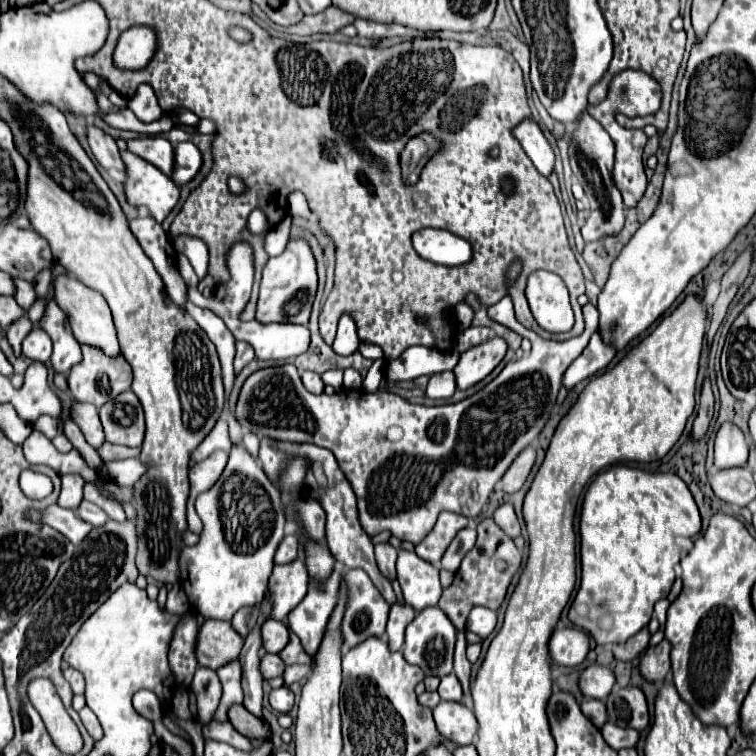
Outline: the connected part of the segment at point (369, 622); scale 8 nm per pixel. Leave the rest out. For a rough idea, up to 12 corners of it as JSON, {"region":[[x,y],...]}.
{"region":[[365,571],[345,573],[343,651],[383,637],[389,603]]}

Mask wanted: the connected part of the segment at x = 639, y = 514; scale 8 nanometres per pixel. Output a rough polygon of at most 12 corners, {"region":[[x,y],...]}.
{"region":[[599,473],[569,621],[625,643],[701,517],[675,473]]}

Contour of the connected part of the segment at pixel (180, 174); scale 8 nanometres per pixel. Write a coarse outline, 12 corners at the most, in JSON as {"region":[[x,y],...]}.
{"region":[[191,143],[177,145],[175,183],[189,183],[203,165]]}

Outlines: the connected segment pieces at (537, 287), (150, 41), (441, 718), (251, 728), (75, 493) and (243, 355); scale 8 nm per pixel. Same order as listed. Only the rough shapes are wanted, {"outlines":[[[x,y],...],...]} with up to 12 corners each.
{"outlines":[[[535,271],[525,297],[551,333],[573,329],[569,293],[559,275]],[[133,25],[117,41],[113,65],[141,71],[157,47],[153,27]],[[457,701],[433,709],[435,725],[455,745],[469,745],[477,719]],[[243,705],[229,711],[229,721],[241,735],[271,739],[267,719],[255,717]],[[61,475],[59,505],[77,509],[83,501],[83,477]],[[236,341],[235,375],[253,361],[249,343]]]}

